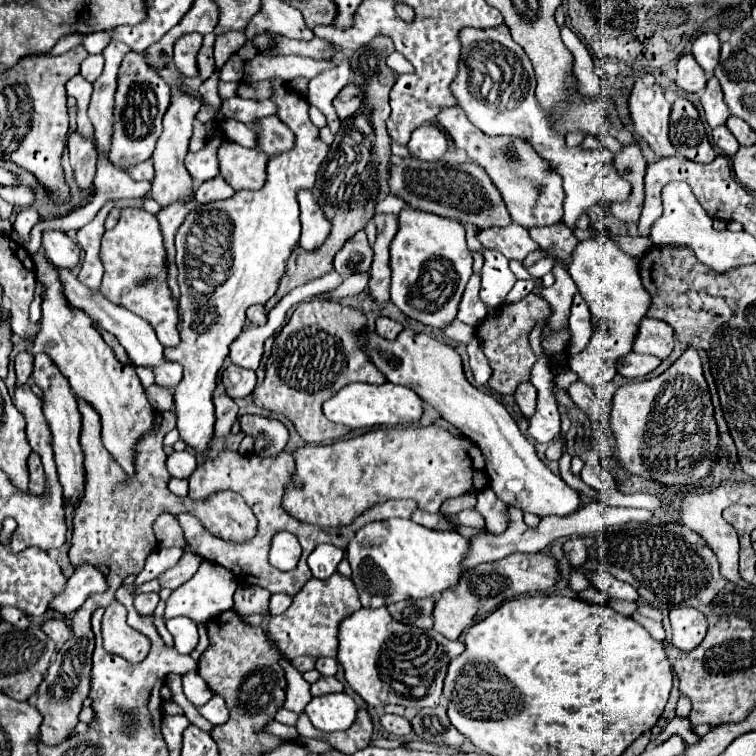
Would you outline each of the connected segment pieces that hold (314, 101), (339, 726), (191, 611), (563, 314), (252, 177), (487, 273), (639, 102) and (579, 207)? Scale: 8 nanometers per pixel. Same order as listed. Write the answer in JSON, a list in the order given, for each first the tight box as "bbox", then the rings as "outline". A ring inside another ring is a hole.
[{"bbox":[306,61,352,135],"outline":[[[344,61],[338,67],[330,69],[330,71],[324,71],[322,75],[310,79],[310,85],[308,85],[306,99],[308,99],[310,105],[316,105],[326,115],[332,135],[336,135],[338,129],[340,129],[340,121],[338,121],[338,117],[334,113],[332,99],[338,95],[338,91],[342,87],[346,87],[350,83],[350,79],[352,79],[350,63]]]},{"bbox":[304,693,358,733],"outline":[[[330,693],[330,695],[312,697],[304,713],[310,717],[312,725],[318,731],[334,733],[352,727],[352,723],[356,721],[358,707],[346,693]]]},{"bbox":[164,561,236,623],"outline":[[[204,561],[198,569],[198,573],[186,581],[184,585],[180,585],[178,589],[172,591],[172,595],[166,601],[166,611],[164,611],[164,621],[176,617],[176,615],[188,615],[190,619],[202,623],[202,621],[210,621],[214,615],[228,611],[232,607],[232,595],[236,591],[236,577],[232,577],[232,573],[228,573],[228,569],[224,569],[222,565],[216,565],[212,561]]]},{"bbox":[534,259,578,335],"outline":[[[556,259],[556,267],[552,269],[556,283],[552,287],[544,289],[535,289],[534,294],[541,295],[548,303],[550,303],[550,319],[546,323],[544,335],[554,335],[558,331],[568,329],[568,317],[570,317],[570,307],[572,307],[572,297],[578,293],[572,277],[568,275],[568,271],[564,269],[564,265]]]},{"bbox":[218,141,268,191],"outline":[[[222,141],[218,147],[222,177],[234,191],[260,189],[266,181],[268,155],[260,149],[248,149],[236,141]]]},{"bbox":[480,249,516,305],"outline":[[[486,249],[484,253],[484,267],[482,267],[482,287],[480,299],[488,305],[500,305],[506,293],[516,283],[514,273],[508,269],[508,259],[502,253]]]},{"bbox":[628,79,676,157],"outline":[[[636,79],[628,97],[628,109],[634,133],[642,137],[658,157],[676,155],[676,149],[672,149],[672,143],[668,141],[670,103],[660,85]]]},{"bbox":[450,23,632,229],"outline":[[[506,23],[492,27],[492,29],[474,29],[464,27],[460,29],[460,63],[458,73],[454,81],[450,83],[450,91],[456,97],[458,105],[466,111],[468,119],[482,129],[486,135],[512,135],[522,137],[528,143],[534,145],[534,149],[552,163],[552,169],[556,169],[564,179],[564,223],[574,229],[576,221],[582,213],[586,213],[590,207],[606,201],[626,201],[632,187],[630,183],[616,171],[614,157],[608,149],[592,149],[586,151],[580,145],[568,147],[564,141],[564,135],[552,125],[552,117],[548,111],[544,111],[536,99],[536,77],[534,67],[524,53],[524,49],[512,39],[510,29]],[[496,83],[502,83],[502,89],[498,87],[498,95],[486,97],[488,91]]]}]

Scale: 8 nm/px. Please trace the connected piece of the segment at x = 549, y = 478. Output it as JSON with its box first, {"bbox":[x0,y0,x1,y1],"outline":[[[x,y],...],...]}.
{"bbox":[366,329,582,517],"outline":[[[404,329],[396,341],[386,341],[374,331],[368,331],[366,353],[390,383],[398,383],[416,391],[438,411],[442,419],[462,431],[462,435],[476,441],[486,459],[490,487],[502,503],[538,517],[566,517],[582,507],[580,495],[538,459],[534,445],[520,433],[506,407],[468,383],[462,371],[462,357],[456,353],[456,349],[436,341],[426,333]]]}

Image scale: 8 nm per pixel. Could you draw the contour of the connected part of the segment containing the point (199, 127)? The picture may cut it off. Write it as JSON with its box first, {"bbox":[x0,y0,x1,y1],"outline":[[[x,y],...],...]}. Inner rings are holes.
{"bbox":[189,118,205,152],"outline":[[[195,118],[193,122],[193,134],[189,142],[189,151],[197,152],[205,145],[205,127]]]}

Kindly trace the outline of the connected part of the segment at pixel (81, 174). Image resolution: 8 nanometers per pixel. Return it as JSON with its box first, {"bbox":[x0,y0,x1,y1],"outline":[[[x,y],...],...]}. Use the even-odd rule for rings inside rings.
{"bbox":[68,131,96,187],"outline":[[[78,131],[70,133],[68,137],[68,153],[70,153],[70,165],[74,169],[76,181],[80,187],[90,187],[94,173],[96,173],[96,147],[90,139],[80,135]]]}

